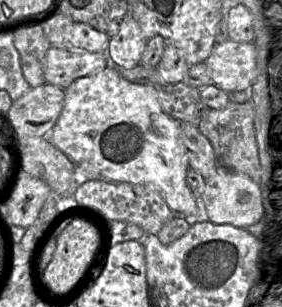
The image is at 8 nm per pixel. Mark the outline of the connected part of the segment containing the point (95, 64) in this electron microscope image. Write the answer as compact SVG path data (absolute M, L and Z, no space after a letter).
M51 46L46 53L44 79L46 83L66 89L76 79L109 65L105 53L70 51Z

